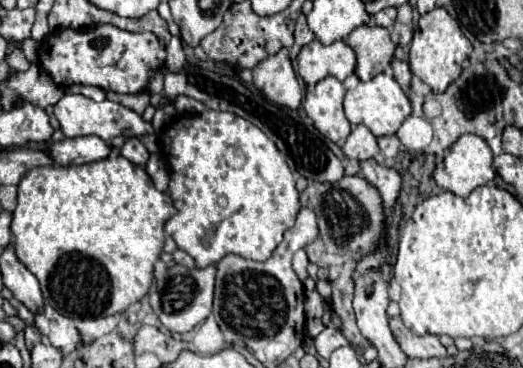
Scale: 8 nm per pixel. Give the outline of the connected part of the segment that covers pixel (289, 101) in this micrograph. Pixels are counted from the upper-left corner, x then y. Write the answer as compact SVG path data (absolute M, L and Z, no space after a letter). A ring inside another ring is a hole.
M286 48L260 62L252 70L252 75L253 84L270 102L292 110L300 106L302 90Z

